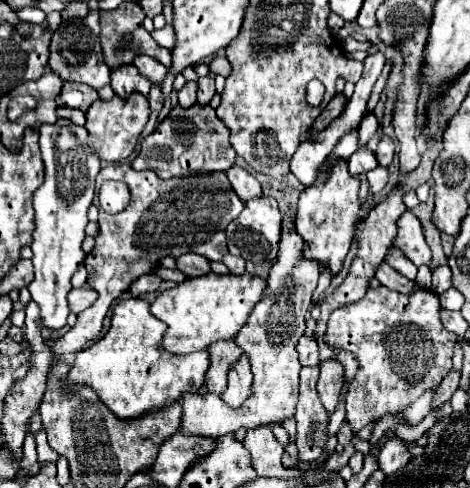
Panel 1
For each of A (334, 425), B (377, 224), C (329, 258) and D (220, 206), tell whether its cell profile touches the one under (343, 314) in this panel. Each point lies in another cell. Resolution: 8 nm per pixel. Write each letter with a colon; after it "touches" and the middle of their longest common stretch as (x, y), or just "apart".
A: touches (344, 408)
B: touches (341, 307)
C: apart
D: apart

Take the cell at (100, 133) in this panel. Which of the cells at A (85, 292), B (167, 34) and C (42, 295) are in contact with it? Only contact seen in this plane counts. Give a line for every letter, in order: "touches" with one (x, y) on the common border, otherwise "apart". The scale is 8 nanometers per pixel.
A: apart
B: apart
C: touches (88, 145)

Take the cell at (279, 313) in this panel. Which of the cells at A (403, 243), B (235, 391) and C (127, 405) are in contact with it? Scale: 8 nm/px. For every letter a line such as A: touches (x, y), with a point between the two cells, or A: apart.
A: apart
B: touches (250, 387)
C: touches (186, 393)

